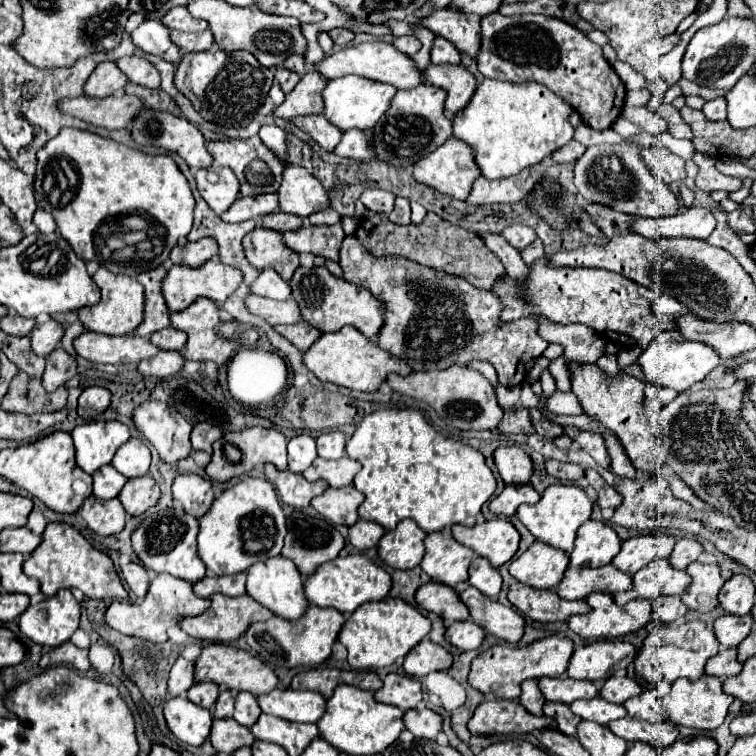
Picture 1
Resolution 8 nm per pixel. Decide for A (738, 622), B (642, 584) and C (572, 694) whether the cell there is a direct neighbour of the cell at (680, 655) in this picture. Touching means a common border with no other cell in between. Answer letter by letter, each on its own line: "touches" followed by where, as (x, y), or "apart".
A: touches (716, 636)
B: apart
C: apart

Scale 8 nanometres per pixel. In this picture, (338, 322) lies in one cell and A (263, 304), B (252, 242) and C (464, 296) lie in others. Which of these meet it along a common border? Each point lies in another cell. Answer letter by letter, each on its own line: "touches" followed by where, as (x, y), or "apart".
A: touches (297, 307)
B: touches (293, 273)
C: touches (375, 299)

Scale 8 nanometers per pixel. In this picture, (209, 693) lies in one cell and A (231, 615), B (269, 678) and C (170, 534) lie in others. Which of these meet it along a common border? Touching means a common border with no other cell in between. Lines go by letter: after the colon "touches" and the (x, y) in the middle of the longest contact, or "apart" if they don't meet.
A: apart
B: touches (209, 681)
C: apart

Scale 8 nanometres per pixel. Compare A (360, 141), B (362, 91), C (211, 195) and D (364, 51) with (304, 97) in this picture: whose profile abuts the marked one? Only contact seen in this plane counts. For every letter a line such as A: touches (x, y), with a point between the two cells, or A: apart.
A: apart
B: touches (320, 97)
C: apart
D: touches (318, 75)

